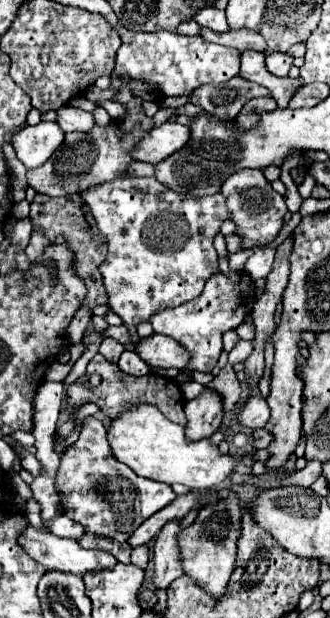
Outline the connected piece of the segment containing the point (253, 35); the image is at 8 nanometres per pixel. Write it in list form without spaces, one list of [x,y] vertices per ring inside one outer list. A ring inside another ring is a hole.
[[[200,28],[200,36],[204,40],[208,40],[208,42],[236,48],[238,52],[244,52],[244,50],[266,52],[264,38],[258,32],[246,30],[246,28],[242,28],[242,30],[226,30],[226,32],[214,32],[214,30],[208,30],[208,28]]]

